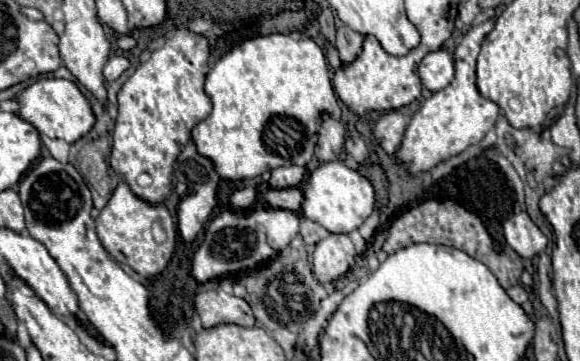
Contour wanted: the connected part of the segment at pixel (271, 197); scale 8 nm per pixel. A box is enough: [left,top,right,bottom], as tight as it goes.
[263,187,303,211]

